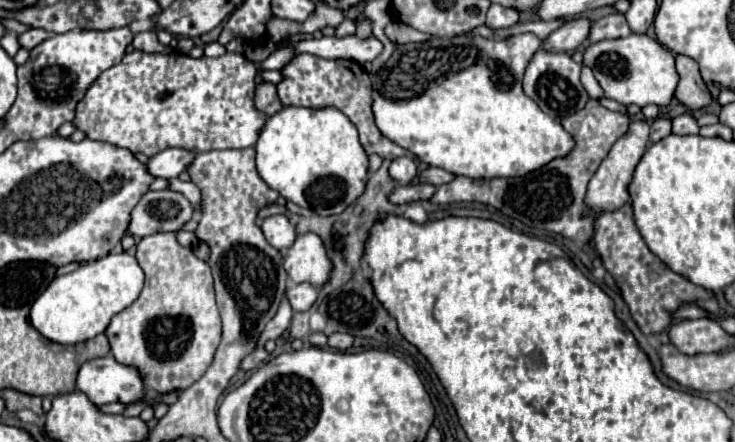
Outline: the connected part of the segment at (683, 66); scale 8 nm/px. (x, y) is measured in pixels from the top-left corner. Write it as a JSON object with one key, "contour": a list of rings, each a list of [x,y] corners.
{"contour":[[[678,54],[676,56],[676,72],[680,76],[680,82],[676,86],[676,98],[686,104],[690,110],[704,108],[712,102],[712,96],[706,88],[706,82],[700,78],[698,66],[690,56]]]}

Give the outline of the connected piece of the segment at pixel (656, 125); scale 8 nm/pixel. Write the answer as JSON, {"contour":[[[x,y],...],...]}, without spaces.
{"contour":[[[656,118],[652,122],[652,132],[650,132],[650,142],[658,142],[660,138],[666,138],[672,132],[672,122],[670,118]]]}

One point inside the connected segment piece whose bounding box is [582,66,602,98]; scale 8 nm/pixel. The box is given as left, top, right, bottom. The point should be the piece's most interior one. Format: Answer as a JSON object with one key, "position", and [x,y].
{"position":[588,80]}

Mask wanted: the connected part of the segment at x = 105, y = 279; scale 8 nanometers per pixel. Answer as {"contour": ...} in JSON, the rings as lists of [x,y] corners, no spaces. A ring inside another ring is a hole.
{"contour":[[[120,252],[98,258],[78,270],[54,278],[30,310],[32,326],[50,342],[80,344],[106,330],[112,316],[130,306],[144,284],[144,272],[134,256]]]}

